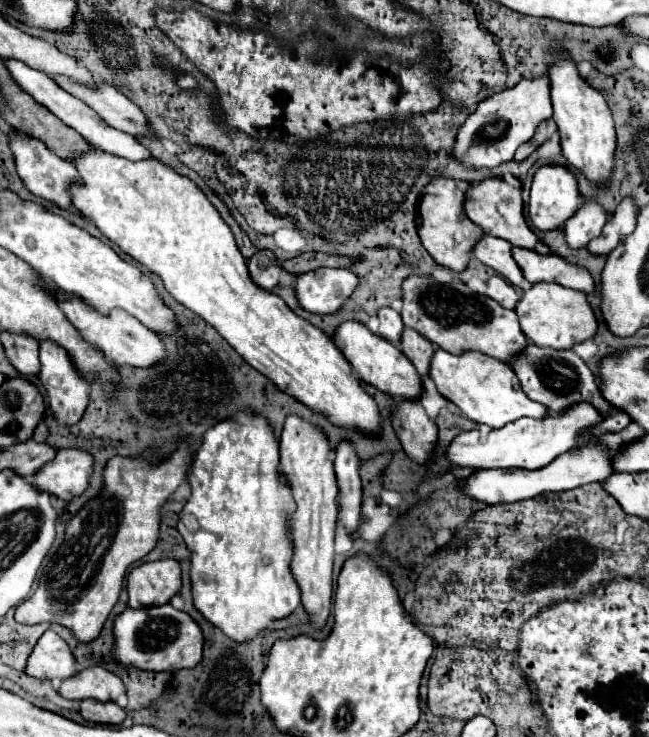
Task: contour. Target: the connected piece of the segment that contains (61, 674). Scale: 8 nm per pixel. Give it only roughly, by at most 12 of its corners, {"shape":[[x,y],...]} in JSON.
{"shape":[[45,631],[25,673],[67,679],[77,673],[69,645]]}

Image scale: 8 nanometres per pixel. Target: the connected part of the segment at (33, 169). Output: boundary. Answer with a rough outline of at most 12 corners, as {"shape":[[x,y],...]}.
{"shape":[[11,129],[17,173],[33,195],[81,215],[73,163]]}

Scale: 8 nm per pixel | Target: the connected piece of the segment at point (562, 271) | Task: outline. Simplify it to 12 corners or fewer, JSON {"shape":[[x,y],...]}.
{"shape":[[511,247],[529,283],[593,293],[587,269],[553,253]]}

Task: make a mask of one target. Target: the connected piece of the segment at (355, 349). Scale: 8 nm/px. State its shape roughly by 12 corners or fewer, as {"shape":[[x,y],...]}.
{"shape":[[357,321],[333,339],[361,381],[417,401],[421,377]]}

